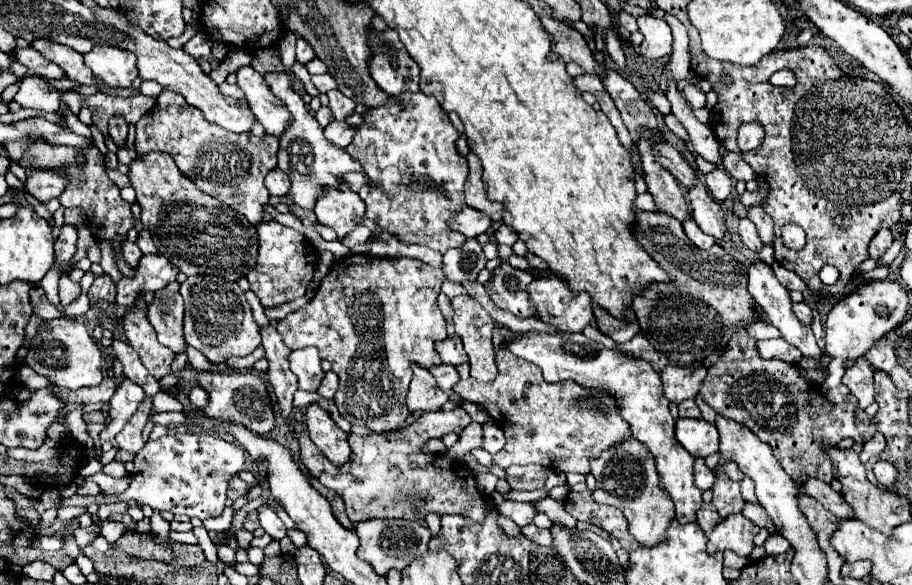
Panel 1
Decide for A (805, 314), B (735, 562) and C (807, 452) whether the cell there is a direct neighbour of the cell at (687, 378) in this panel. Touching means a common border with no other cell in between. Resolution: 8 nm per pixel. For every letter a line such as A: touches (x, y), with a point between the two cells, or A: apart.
A: apart
B: apart
C: touches (703, 381)

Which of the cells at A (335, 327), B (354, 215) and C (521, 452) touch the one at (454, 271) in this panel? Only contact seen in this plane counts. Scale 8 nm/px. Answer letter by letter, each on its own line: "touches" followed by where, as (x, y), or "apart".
A: touches (443, 273)
B: apart
C: apart

